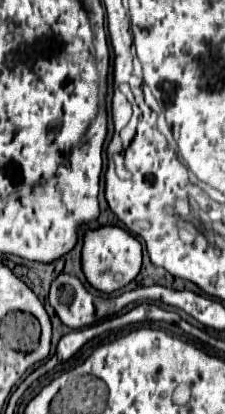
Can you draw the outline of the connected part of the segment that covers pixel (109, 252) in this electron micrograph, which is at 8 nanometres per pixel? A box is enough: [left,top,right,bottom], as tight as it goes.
[82,227,142,293]

